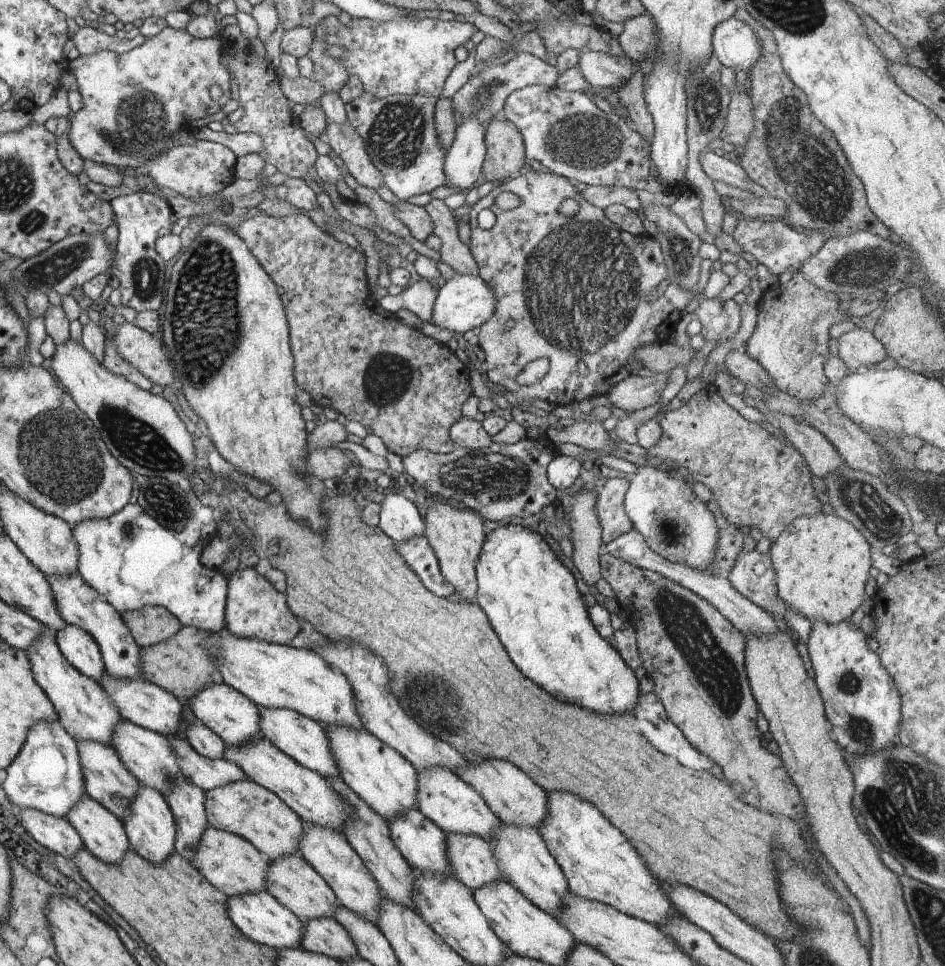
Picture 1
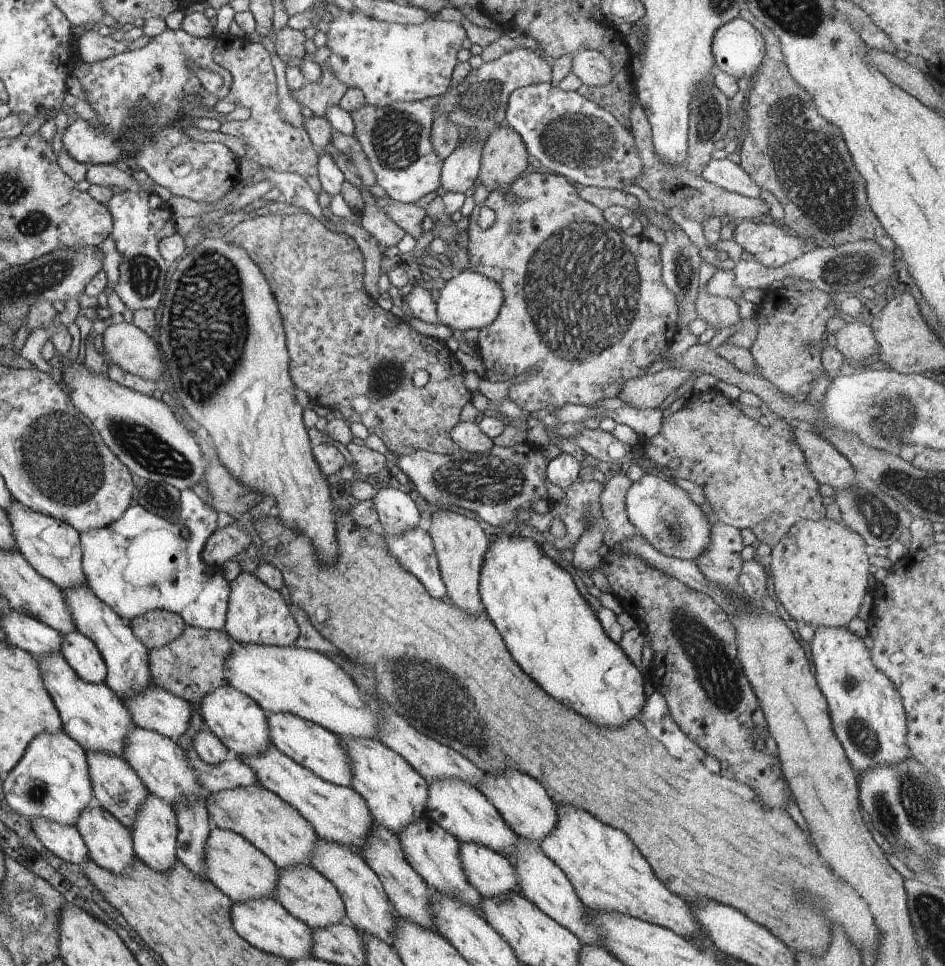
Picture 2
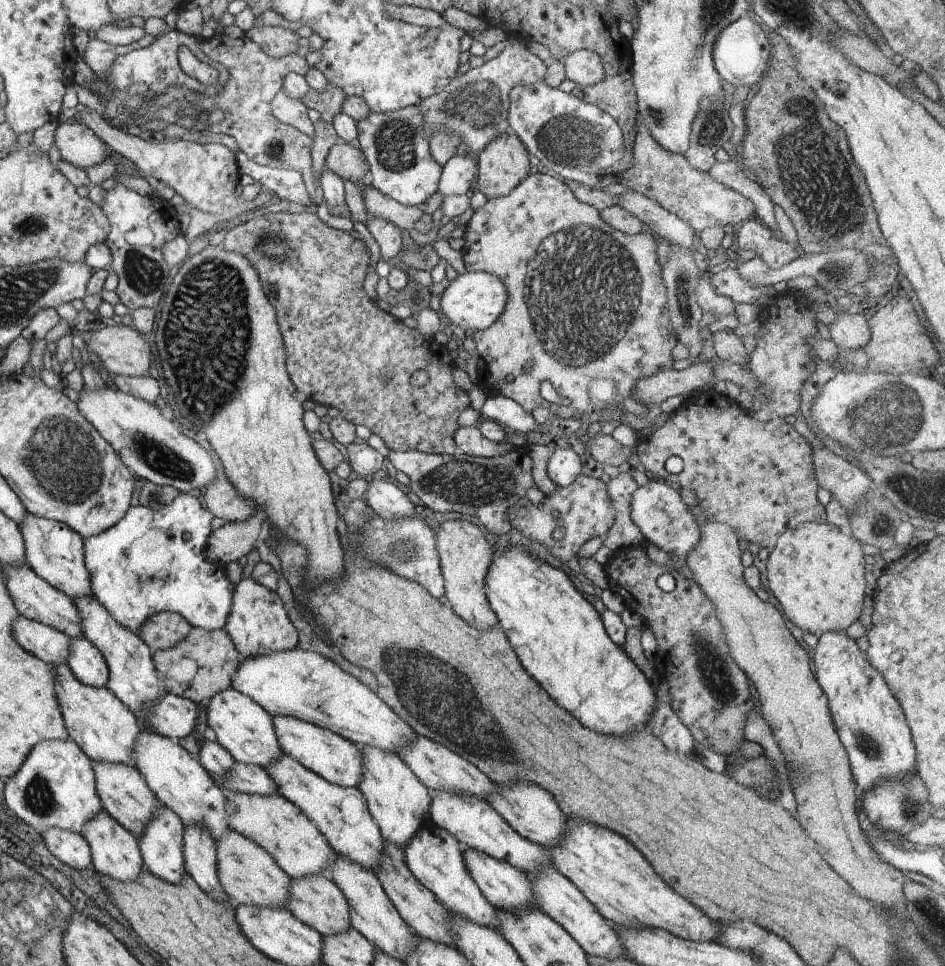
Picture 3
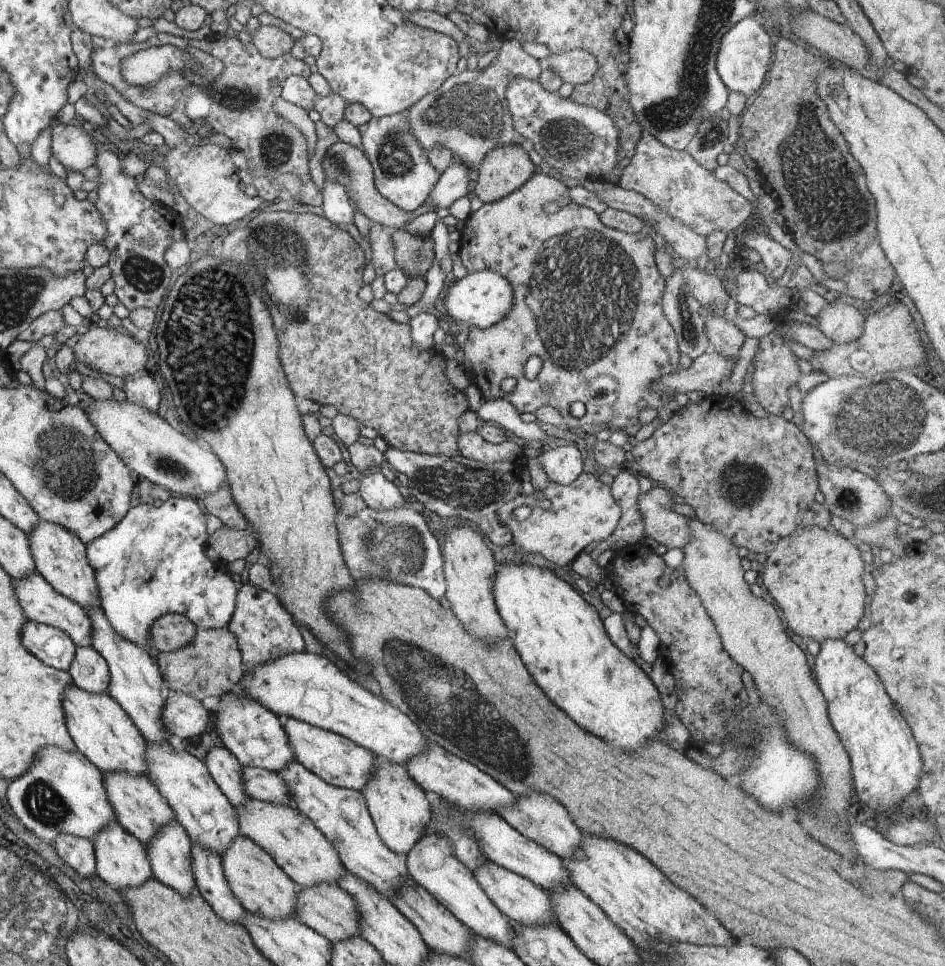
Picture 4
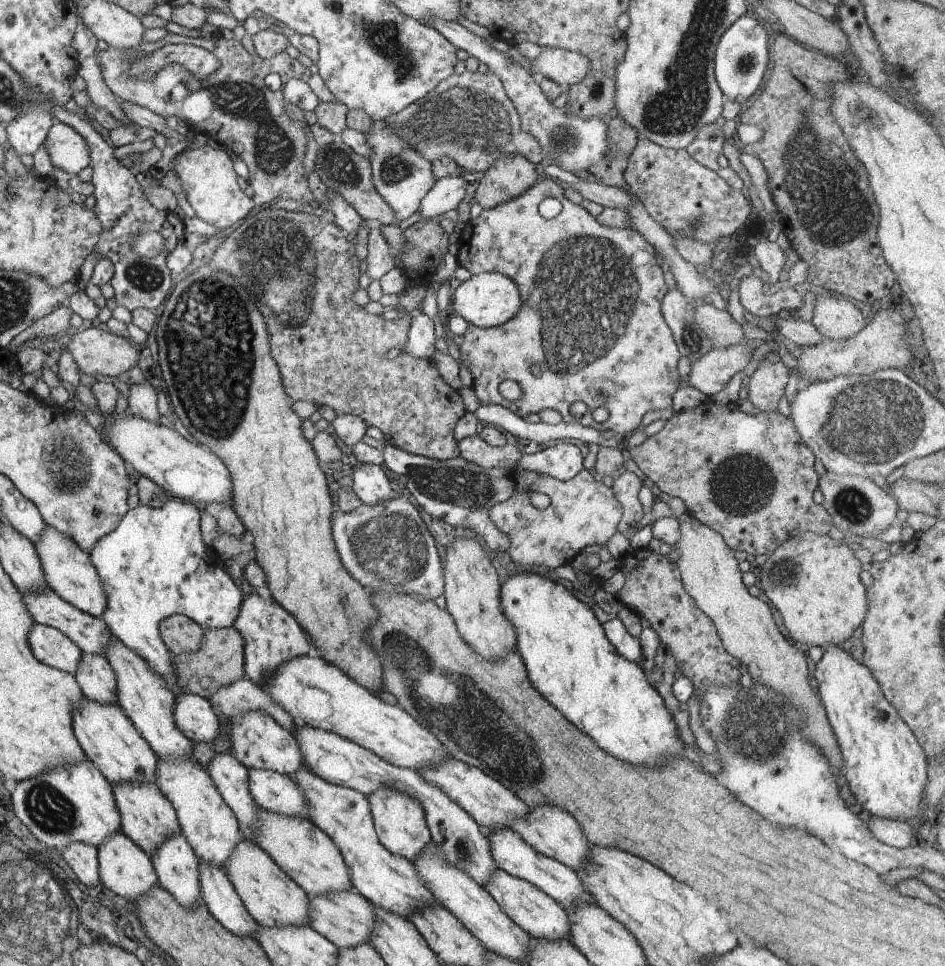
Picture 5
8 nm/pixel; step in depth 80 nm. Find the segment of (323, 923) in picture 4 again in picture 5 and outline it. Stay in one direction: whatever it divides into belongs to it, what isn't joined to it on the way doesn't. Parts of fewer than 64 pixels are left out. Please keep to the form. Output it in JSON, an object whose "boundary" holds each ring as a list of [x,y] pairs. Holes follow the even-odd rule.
{"boundary":[[[354,888],[348,890],[327,892],[315,897],[308,896],[309,900],[309,925],[318,934],[327,938],[339,949],[356,946],[369,942],[369,936],[374,928],[376,913],[372,904]]]}

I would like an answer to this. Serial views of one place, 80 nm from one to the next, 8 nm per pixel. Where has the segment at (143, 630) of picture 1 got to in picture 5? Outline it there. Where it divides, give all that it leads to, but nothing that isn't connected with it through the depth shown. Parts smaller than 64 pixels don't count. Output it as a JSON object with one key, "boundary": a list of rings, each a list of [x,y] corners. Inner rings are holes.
{"boundary":[[[172,615],[163,618],[159,624],[159,633],[164,644],[172,655],[186,654],[192,651],[197,651],[200,648],[203,640],[204,625],[197,623],[193,617],[186,615]]]}

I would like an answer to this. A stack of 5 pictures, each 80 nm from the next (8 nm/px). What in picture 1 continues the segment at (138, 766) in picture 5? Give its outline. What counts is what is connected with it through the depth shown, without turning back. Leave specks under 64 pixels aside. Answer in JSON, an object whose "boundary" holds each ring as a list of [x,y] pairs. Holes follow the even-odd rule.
{"boundary":[[[43,626],[39,638],[26,651],[27,658],[31,662],[31,672],[37,684],[46,692],[52,705],[55,706],[55,714],[63,724],[63,728],[75,738],[76,742],[82,740],[99,741],[101,744],[111,744],[112,734],[116,724],[122,720],[121,715],[111,704],[109,695],[100,687],[98,682],[80,673],[62,653],[56,640],[54,628]]]}

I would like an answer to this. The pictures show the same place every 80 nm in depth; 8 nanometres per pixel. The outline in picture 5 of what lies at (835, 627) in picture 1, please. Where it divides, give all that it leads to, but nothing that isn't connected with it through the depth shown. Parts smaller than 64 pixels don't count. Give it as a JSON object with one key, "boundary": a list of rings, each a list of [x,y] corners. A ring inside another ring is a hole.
{"boundary":[[[829,644],[824,650],[815,664],[814,676],[826,718],[845,758],[848,786],[857,803],[876,818],[907,821],[922,815],[919,806],[929,769],[924,749],[884,696],[870,668],[838,645]]]}

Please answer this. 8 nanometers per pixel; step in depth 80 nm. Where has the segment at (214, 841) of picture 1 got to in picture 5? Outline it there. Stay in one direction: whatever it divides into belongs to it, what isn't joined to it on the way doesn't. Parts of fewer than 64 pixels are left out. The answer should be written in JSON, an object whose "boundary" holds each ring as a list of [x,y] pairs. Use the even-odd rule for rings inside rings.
{"boundary":[[[242,839],[225,862],[225,873],[258,925],[268,928],[282,925],[309,925],[308,895],[256,843]]]}

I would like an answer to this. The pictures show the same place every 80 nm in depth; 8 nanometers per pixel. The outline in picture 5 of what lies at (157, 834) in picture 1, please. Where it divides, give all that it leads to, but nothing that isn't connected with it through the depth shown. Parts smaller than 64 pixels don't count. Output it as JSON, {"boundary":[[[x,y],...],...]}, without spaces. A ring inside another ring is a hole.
{"boundary":[[[181,830],[164,839],[150,857],[158,873],[158,884],[168,889],[183,907],[193,909],[201,902],[200,858]]]}

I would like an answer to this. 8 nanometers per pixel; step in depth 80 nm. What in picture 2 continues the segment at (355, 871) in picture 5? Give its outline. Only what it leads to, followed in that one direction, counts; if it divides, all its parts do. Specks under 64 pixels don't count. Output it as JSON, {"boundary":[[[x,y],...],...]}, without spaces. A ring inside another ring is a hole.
{"boundary":[[[273,745],[268,746],[260,756],[244,758],[244,764],[251,765],[260,778],[260,784],[268,791],[288,802],[308,823],[311,823],[319,838],[334,844],[348,846],[352,852],[362,854],[362,848],[372,832],[373,817],[370,815],[366,800],[351,787],[337,786],[319,778],[306,768],[285,756]]]}

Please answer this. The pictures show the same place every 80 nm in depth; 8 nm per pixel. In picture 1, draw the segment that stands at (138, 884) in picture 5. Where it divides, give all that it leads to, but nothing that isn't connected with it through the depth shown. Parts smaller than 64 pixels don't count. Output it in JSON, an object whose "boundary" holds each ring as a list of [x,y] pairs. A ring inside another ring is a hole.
{"boundary":[[[89,795],[79,799],[66,820],[82,838],[84,848],[99,860],[120,863],[130,849],[123,822]]]}

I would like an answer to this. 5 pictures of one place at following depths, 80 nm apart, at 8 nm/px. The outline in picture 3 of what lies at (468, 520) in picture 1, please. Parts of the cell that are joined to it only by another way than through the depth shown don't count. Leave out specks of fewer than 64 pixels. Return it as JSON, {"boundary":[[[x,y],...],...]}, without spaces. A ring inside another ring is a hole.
{"boundary":[[[460,518],[446,520],[434,532],[440,567],[445,583],[445,596],[453,612],[476,630],[490,630],[498,626],[498,618],[486,598],[486,574],[492,562],[493,552],[484,532],[476,524]]]}

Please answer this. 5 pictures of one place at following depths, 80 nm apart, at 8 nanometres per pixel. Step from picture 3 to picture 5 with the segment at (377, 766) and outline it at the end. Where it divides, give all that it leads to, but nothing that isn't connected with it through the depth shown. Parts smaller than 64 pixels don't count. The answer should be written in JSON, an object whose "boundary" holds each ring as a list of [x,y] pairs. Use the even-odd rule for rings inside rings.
{"boundary":[[[382,785],[367,796],[373,823],[380,842],[392,853],[412,861],[431,842],[431,832],[425,817],[423,804],[407,792]]]}

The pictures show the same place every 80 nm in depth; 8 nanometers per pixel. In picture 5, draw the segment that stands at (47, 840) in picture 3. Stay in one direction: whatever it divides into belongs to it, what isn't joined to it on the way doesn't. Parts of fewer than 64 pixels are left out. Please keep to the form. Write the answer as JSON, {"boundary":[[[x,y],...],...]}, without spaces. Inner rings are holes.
{"boundary":[[[76,841],[64,847],[61,855],[82,884],[96,886],[101,882],[99,853],[94,845]]]}

